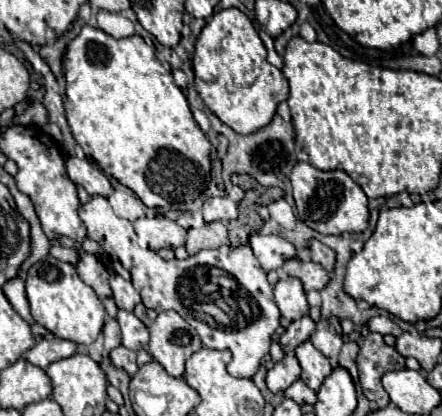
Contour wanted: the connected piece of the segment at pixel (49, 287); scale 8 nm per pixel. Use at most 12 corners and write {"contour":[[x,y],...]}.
{"contour":[[70,263],[28,269],[32,317],[60,339],[92,345],[104,305]]}

